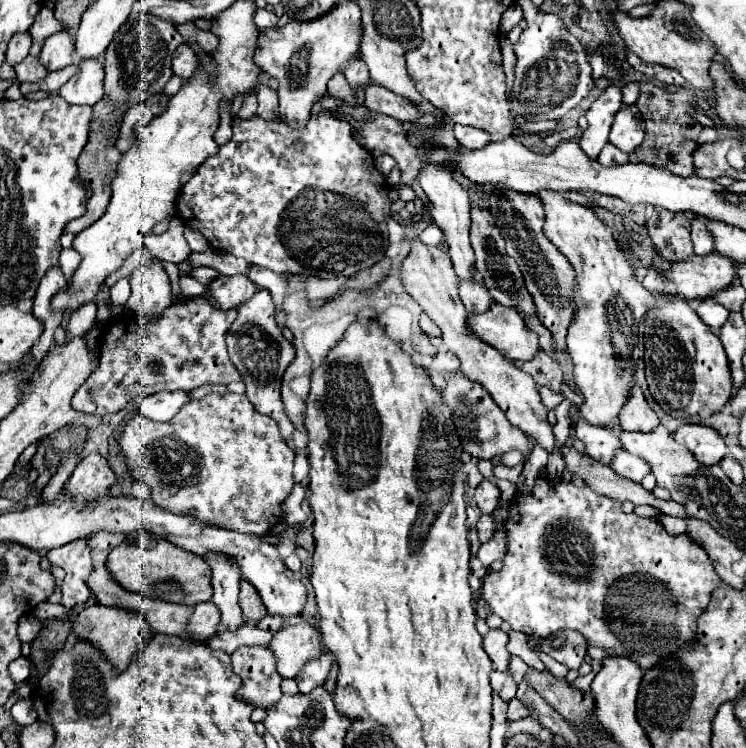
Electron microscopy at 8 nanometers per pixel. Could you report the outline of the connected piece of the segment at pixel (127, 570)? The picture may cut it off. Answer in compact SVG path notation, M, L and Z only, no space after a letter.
M122 542L110 552L106 566L112 572L112 576L122 586L126 586L126 590L158 596L170 602L182 602L188 606L208 602L212 598L212 570L206 564L206 560L194 556L192 552L182 552L182 548L170 542L160 542L154 548L140 548L136 544Z

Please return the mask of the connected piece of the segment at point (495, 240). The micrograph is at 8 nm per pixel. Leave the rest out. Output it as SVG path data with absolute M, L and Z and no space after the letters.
M472 206L472 226L470 226L470 240L472 240L472 248L476 254L476 268L478 272L484 276L484 284L490 288L492 298L502 304L502 306L512 306L516 308L522 316L534 316L536 314L536 306L534 300L530 296L530 292L524 286L524 278L522 272L518 268L518 264L514 262L514 258L510 258L506 254L504 248L504 240L498 232L498 226L494 222L494 218L490 216L488 210L476 208Z

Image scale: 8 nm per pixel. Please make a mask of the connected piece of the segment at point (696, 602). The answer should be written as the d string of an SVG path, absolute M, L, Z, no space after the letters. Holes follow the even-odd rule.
M540 476L528 494L516 492L512 502L508 504L508 518L504 522L504 532L508 538L508 550L504 556L504 564L498 572L490 572L482 578L482 592L480 592L482 600L490 606L490 610L494 614L498 614L504 622L508 622L512 630L522 630L524 626L530 626L534 634L540 634L540 638L544 638L556 630L580 632L588 642L588 656L592 660L604 660L606 656L628 656L630 660L640 664L642 670L646 670L646 668L652 668L654 664L658 664L658 660L662 660L662 656L676 652L680 646L694 644L696 620L706 610L706 604L710 602L710 594L714 592L714 588L718 588L718 584L722 584L722 580L718 580L718 574L714 572L714 566L710 564L710 558L706 556L706 550L698 548L698 544L694 544L690 540L690 536L686 536L686 534L670 536L658 520L640 518L634 512L626 514L626 512L622 512L622 502L610 500L606 496L598 496L588 486L578 488L572 482L564 482L564 480L554 484L546 476ZM580 538L590 548L588 552L580 552Z

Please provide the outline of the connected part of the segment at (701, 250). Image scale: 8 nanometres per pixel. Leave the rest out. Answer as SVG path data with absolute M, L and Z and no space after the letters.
M694 218L692 220L692 244L694 244L694 254L710 254L714 250L714 240L710 232L706 230L706 220L704 218Z

